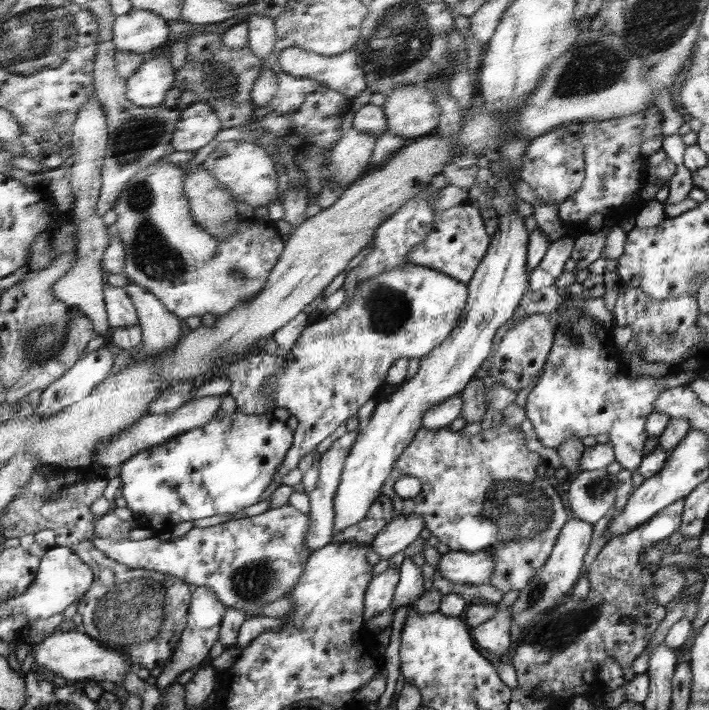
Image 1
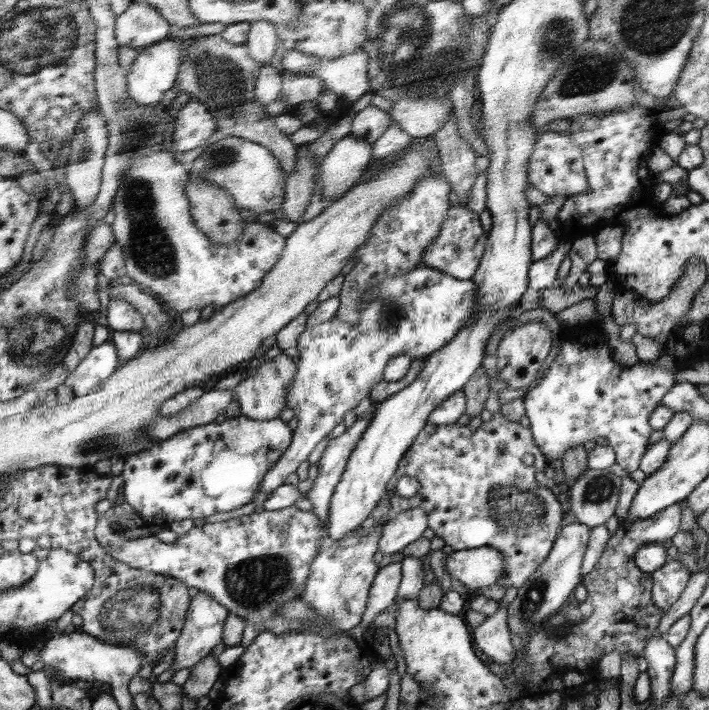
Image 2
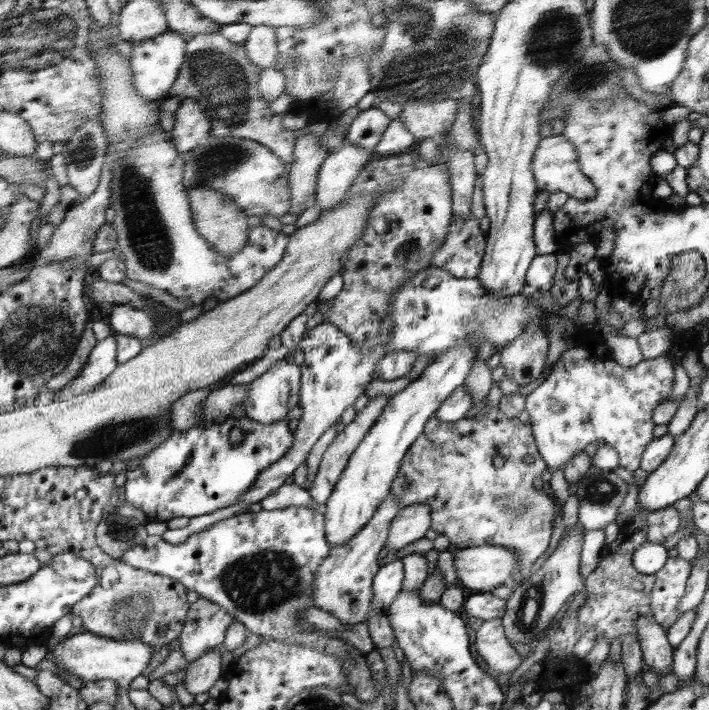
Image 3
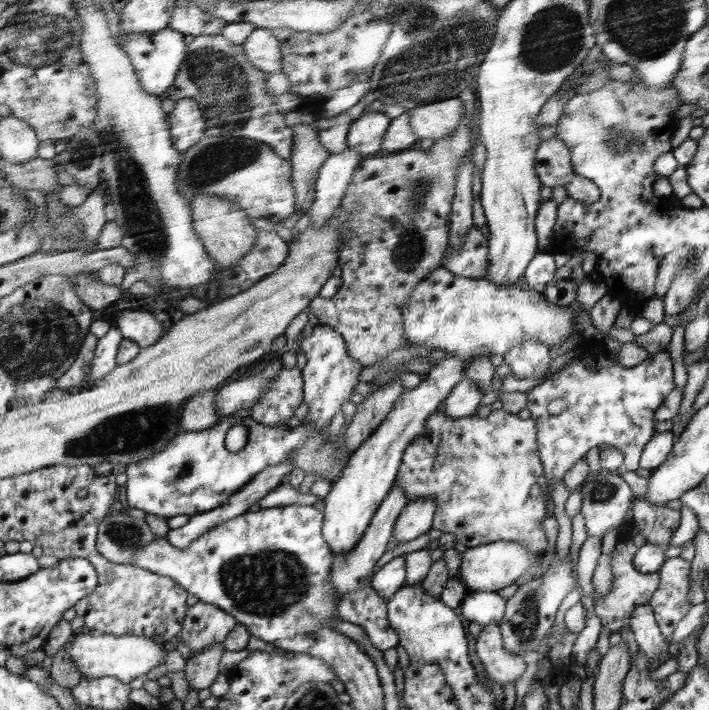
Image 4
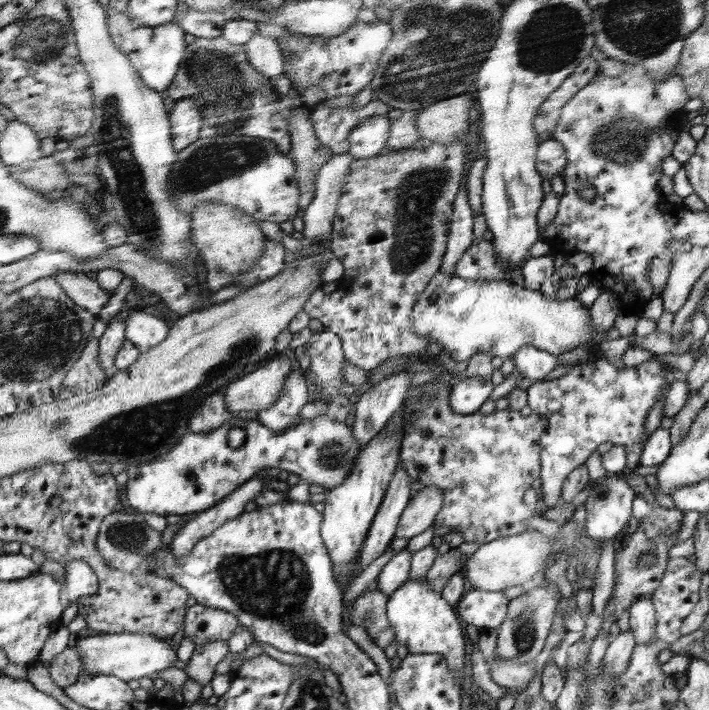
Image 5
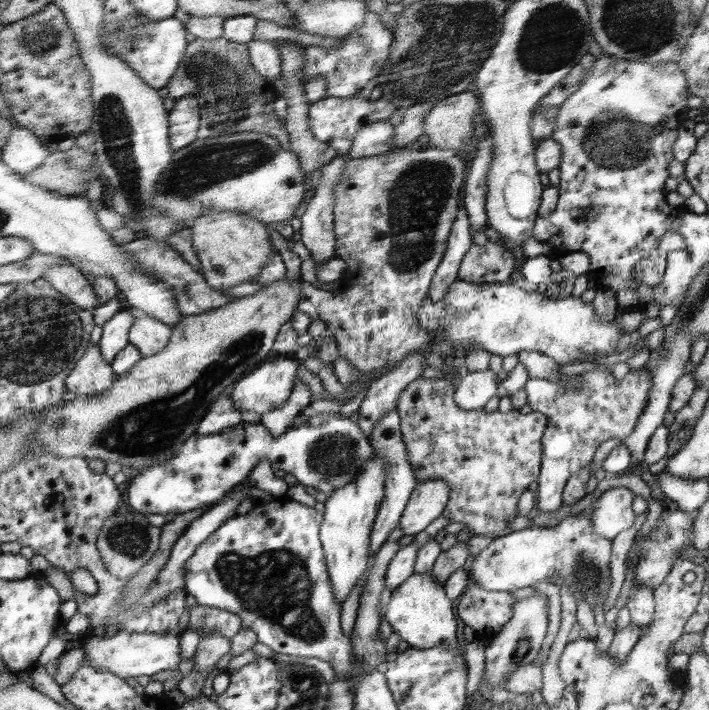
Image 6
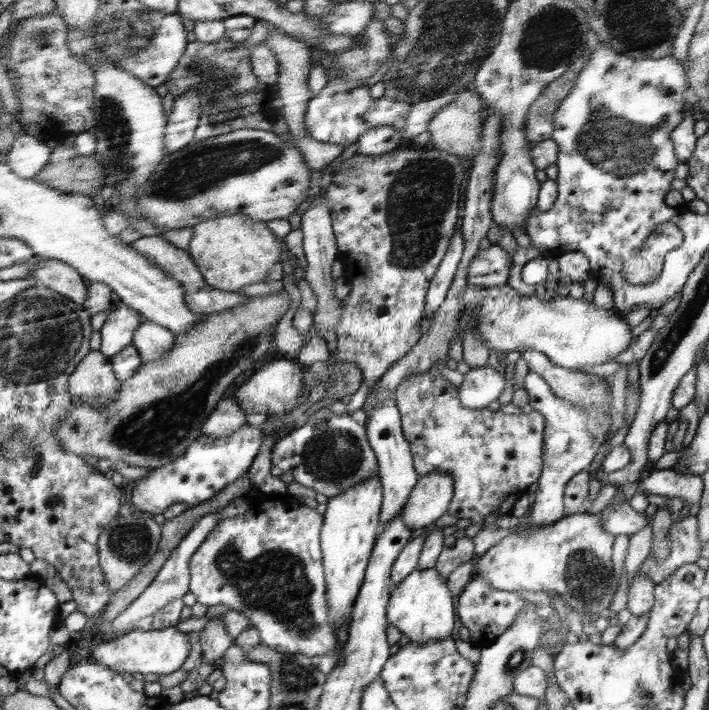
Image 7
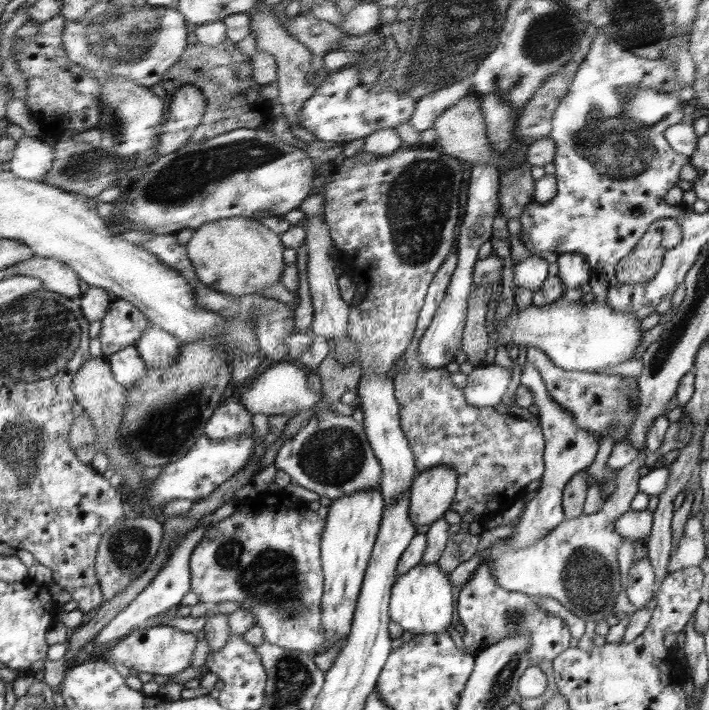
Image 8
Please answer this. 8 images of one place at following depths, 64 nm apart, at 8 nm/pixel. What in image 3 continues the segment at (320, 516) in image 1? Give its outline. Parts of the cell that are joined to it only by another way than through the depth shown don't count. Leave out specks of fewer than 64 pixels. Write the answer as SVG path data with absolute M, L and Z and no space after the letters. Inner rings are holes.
M384 394L384 396L376 396L375 398L369 398L368 404L362 408L362 410L356 413L356 416L350 424L346 425L344 430L339 432L323 454L322 460L319 463L319 469L314 478L314 481L309 488L310 496L313 498L319 506L325 504L330 494L332 494L334 485L338 482L350 455L356 450L356 447L362 442L362 439L368 434L371 426L376 424L378 418L382 414L383 408L388 401L392 399L392 394Z

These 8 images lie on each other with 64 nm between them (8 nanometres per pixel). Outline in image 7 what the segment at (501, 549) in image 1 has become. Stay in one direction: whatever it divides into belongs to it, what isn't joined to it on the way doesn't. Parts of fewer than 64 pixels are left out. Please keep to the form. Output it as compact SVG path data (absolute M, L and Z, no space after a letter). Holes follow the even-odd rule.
M430 370L423 373L412 373L412 376L402 380L396 388L394 394L394 401L399 407L399 412L402 414L402 427L404 436L411 443L411 451L414 453L414 465L416 472L419 476L424 476L425 474L430 474L431 472L445 472L448 473L455 480L455 494L454 498L451 500L450 509L448 513L452 513L457 520L460 518L470 518L471 524L480 526L481 530L485 529L496 529L496 520L504 514L510 514L514 502L526 493L526 488L532 484L532 482L537 482L538 477L543 472L543 467L545 465L544 461L544 447L546 446L546 438L543 436L544 430L546 430L546 420L543 413L538 411L532 411L529 414L505 414L501 410L492 411L486 408L471 409L466 408L460 398L458 398L458 388L452 385L438 370Z

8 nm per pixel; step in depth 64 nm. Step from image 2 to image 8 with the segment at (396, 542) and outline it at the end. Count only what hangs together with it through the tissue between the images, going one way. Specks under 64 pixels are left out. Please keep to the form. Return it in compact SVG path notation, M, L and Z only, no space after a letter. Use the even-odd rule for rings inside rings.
M438 465L418 472L418 478L414 480L414 483L409 488L409 497L411 500L410 515L415 527L430 526L438 519L442 519L444 513L451 508L457 490L458 476L455 468Z

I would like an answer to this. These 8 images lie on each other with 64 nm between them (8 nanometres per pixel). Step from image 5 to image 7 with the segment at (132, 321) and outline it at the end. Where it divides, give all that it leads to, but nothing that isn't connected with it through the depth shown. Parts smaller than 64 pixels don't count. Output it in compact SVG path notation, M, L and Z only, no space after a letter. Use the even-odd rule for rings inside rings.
M147 319L134 330L133 345L138 349L143 362L162 358L172 350L174 343L174 333Z

